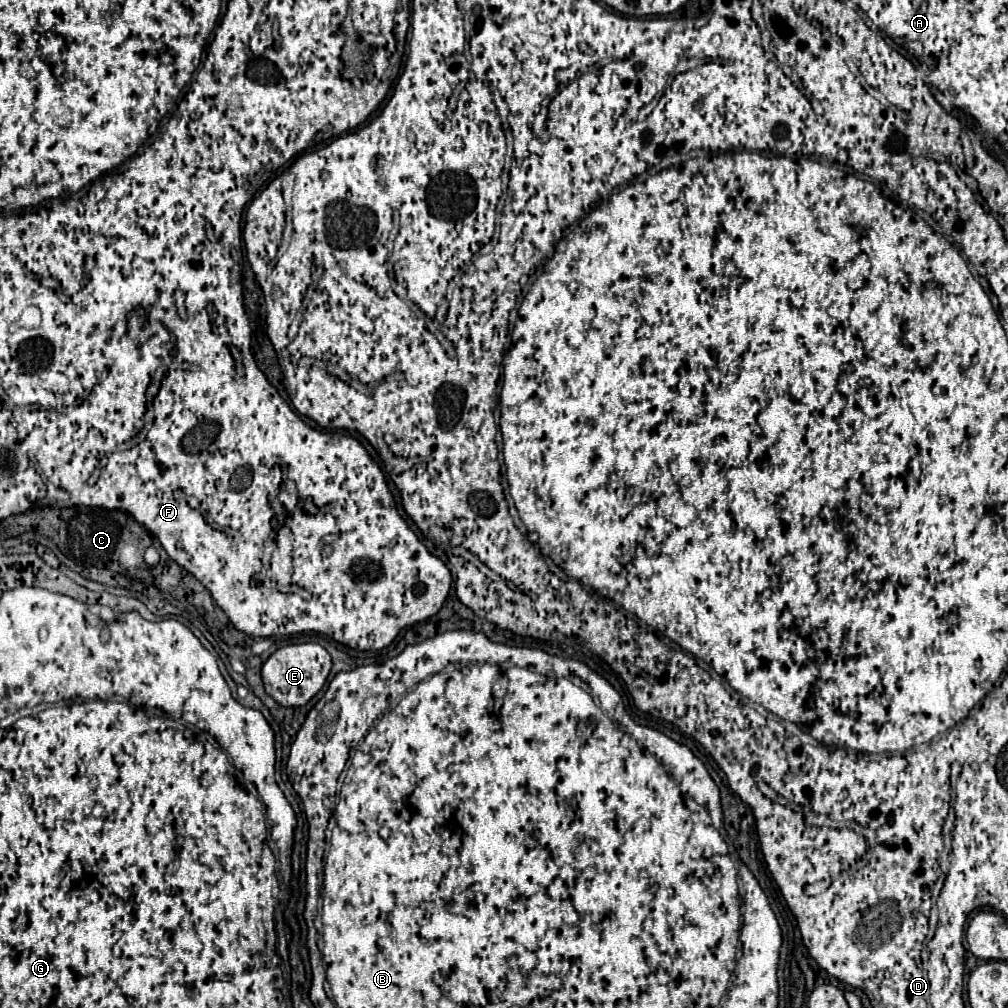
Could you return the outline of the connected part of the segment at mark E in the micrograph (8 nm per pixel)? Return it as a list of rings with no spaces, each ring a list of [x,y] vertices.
[[[298,643],[286,645],[274,651],[262,665],[262,681],[266,693],[284,707],[302,707],[306,705],[326,683],[332,661],[328,651],[318,643]]]

